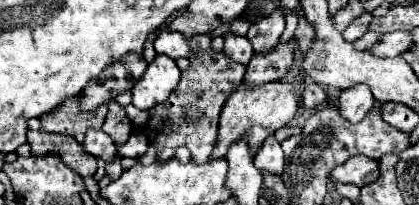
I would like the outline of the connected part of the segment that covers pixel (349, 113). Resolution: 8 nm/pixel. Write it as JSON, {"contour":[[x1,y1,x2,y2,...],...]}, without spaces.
{"contour":[[355,84,341,92,339,112,349,122,359,122,367,114,367,110,373,106,373,102,375,102,375,98,373,98,371,90,365,84]]}

